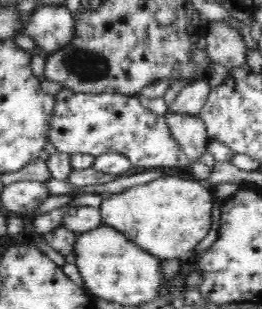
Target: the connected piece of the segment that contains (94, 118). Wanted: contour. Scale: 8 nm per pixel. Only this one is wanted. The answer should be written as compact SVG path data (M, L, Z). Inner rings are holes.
M67 88L55 94L57 100L54 103L54 115L48 121L50 131L50 143L57 148L57 152L65 154L87 153L95 157L110 152L123 154L133 167L187 167L194 161L187 157L172 137L169 124L164 116L157 115L149 110L145 103L139 101L139 97L124 96L123 94L100 93L86 94L75 93Z

